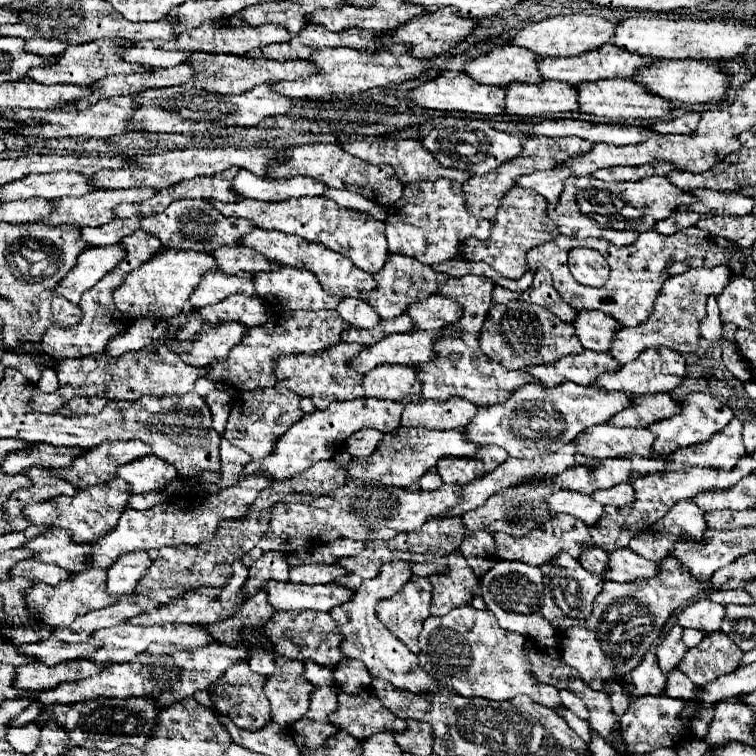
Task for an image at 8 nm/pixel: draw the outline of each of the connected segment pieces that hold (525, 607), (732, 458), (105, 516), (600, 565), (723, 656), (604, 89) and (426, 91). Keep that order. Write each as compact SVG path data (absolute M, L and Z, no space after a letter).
M500 559L496 563L496 567L492 567L492 571L486 571L480 577L480 587L482 587L480 595L486 603L486 607L496 615L498 625L502 629L536 639L542 645L558 643L556 629L540 615L540 591L544 587L542 587L542 573L538 571L538 567L532 567L532 565L520 563L520 561Z
M734 417L722 431L712 435L708 443L676 451L670 459L668 471L680 471L680 465L732 469L738 463L738 459L746 455L746 447L742 443L742 427L744 423L738 417Z
M112 479L112 483L100 483L100 487L76 489L76 495L60 495L60 499L48 499L44 503L30 503L24 507L24 517L30 525L58 527L70 531L70 539L74 543L88 543L112 527L116 527L116 519L120 519L124 505L128 503L128 483L124 479Z
M588 547L588 551L584 551L584 555L580 555L578 559L588 571L596 573L602 577L602 571L606 569L606 563L608 563L608 553L604 553L602 549L598 547Z
M714 631L706 633L700 645L686 651L678 669L702 687L720 675L736 671L740 657L740 647L736 647L722 631Z
M600 79L596 83L578 83L576 91L580 91L578 109L582 113L590 113L596 117L608 117L612 121L622 119L658 119L666 115L670 109L674 109L672 103L666 99L660 99L658 95L648 93L638 83L632 83L630 79Z
M460 73L456 77L444 77L438 75L430 81L424 81L422 85L406 91L406 97L426 109L440 109L440 111L464 111L474 115L500 115L504 113L504 89L492 87L492 85L480 85L472 77Z

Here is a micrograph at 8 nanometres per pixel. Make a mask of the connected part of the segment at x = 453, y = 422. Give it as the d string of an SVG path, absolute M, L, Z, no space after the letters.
M422 399L420 403L412 403L402 413L402 427L426 427L426 429L460 429L472 421L476 415L476 405L464 399L448 399L448 403L432 403L432 399Z

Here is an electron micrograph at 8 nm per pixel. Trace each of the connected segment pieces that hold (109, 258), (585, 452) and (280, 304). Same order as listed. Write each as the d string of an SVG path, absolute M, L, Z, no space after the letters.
M122 245L88 247L88 251L84 251L84 255L80 255L80 259L76 261L72 273L68 273L60 281L60 287L56 287L56 295L64 295L72 303L78 303L80 295L94 283L98 283L108 271L112 271L122 257L124 257Z
M596 425L582 431L572 443L576 443L576 463L592 467L594 461L616 457L616 455L640 455L656 457L650 453L654 435L646 429Z
M280 265L276 271L264 271L260 275L252 275L252 281L254 281L254 287L256 287L256 293L266 299L266 303L276 311L296 311L296 309L312 309L312 311L320 311L320 309L336 309L338 301L342 297L332 297L328 295L318 279L310 273L310 271L304 271L304 269L296 269L296 267L284 267Z

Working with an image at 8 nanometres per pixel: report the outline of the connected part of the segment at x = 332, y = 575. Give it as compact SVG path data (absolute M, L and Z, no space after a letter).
M318 563L298 565L298 567L290 567L290 583L308 583L308 585L328 583L344 573L346 571L342 567L334 567L334 565L318 565Z

